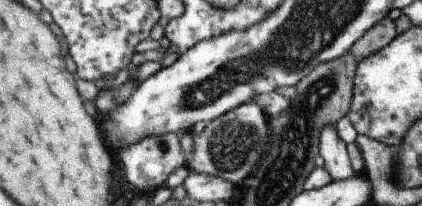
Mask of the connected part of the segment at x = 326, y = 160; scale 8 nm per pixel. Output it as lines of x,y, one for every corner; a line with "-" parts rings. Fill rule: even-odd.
333,124
321,128
318,136
318,154
323,159
322,168
325,168
333,182
347,180
356,174
350,166
346,145
339,140

